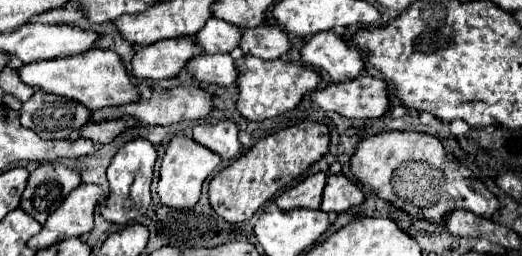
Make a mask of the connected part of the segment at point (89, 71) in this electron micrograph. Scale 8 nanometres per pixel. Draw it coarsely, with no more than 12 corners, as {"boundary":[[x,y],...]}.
{"boundary":[[112,50],[26,64],[24,84],[88,110],[138,94]]}

